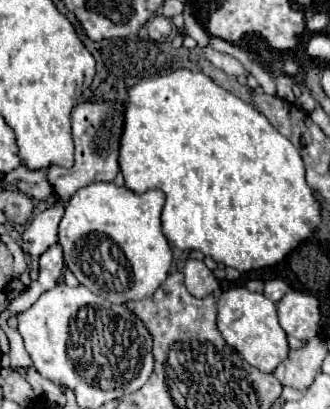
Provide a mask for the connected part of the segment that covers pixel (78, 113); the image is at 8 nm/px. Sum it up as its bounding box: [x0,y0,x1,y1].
[46,101,124,203]

